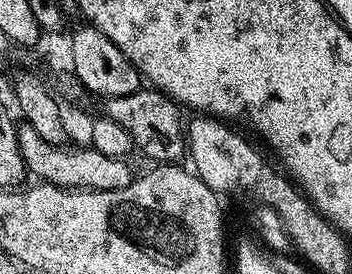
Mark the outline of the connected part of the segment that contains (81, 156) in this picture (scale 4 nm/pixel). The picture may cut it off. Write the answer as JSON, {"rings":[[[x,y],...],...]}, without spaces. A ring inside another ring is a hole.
{"rings":[[[25,124],[18,126],[18,147],[27,171],[31,175],[35,174],[38,182],[50,182],[53,186],[69,190],[115,190],[128,188],[128,184],[136,177],[135,171],[130,171],[131,163],[127,159],[104,156],[104,152],[96,152],[92,148],[61,150],[44,140],[36,128]]]}

